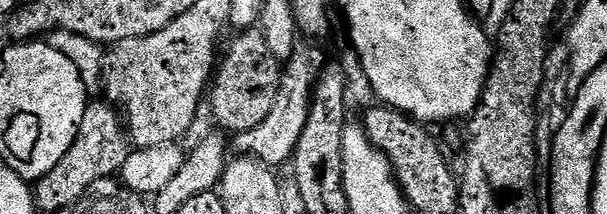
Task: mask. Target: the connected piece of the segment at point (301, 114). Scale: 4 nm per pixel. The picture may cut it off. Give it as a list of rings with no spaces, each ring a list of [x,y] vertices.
[[[301,51],[294,52],[293,56],[284,62],[281,90],[275,99],[275,107],[271,109],[271,115],[267,115],[267,119],[254,129],[246,129],[236,134],[236,152],[241,155],[251,155],[270,167],[278,167],[277,165],[283,164],[284,161],[285,164],[292,162],[299,137],[303,135],[303,129],[307,127],[309,108],[313,102],[314,80],[315,68],[313,69],[312,59]]]

